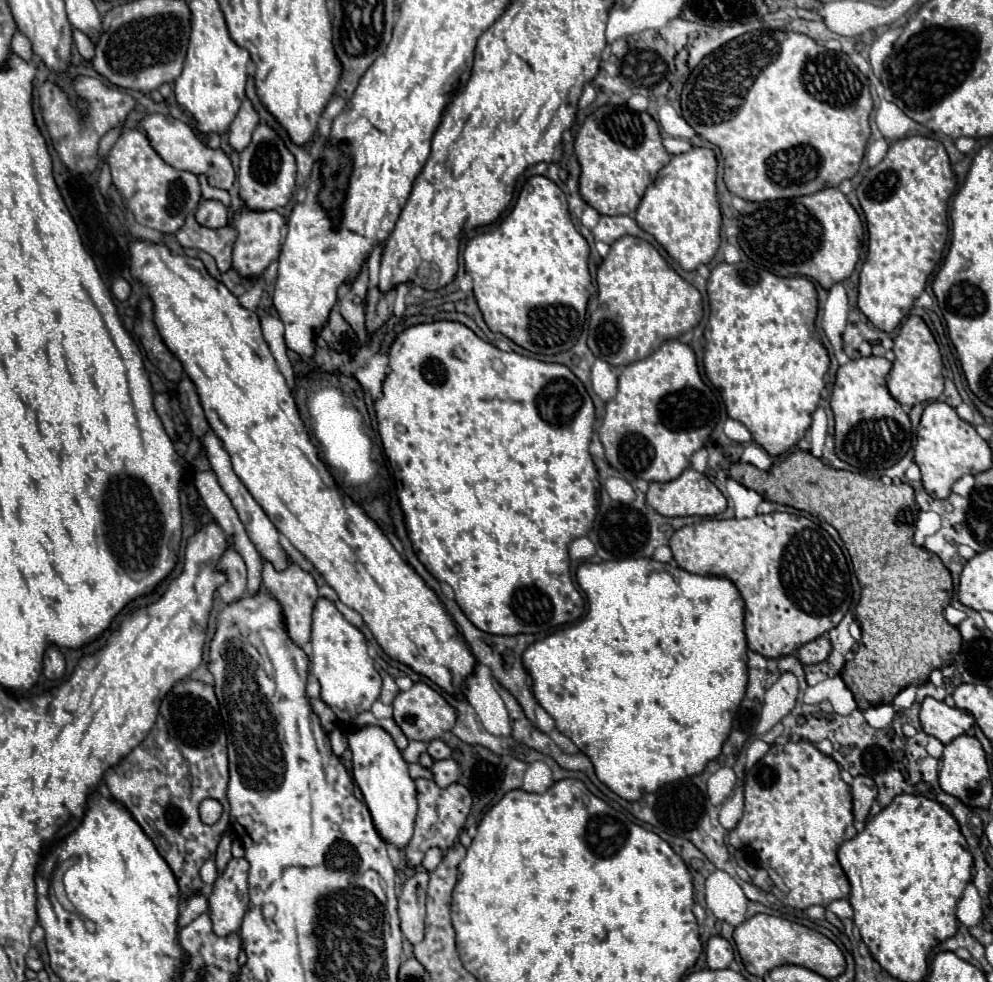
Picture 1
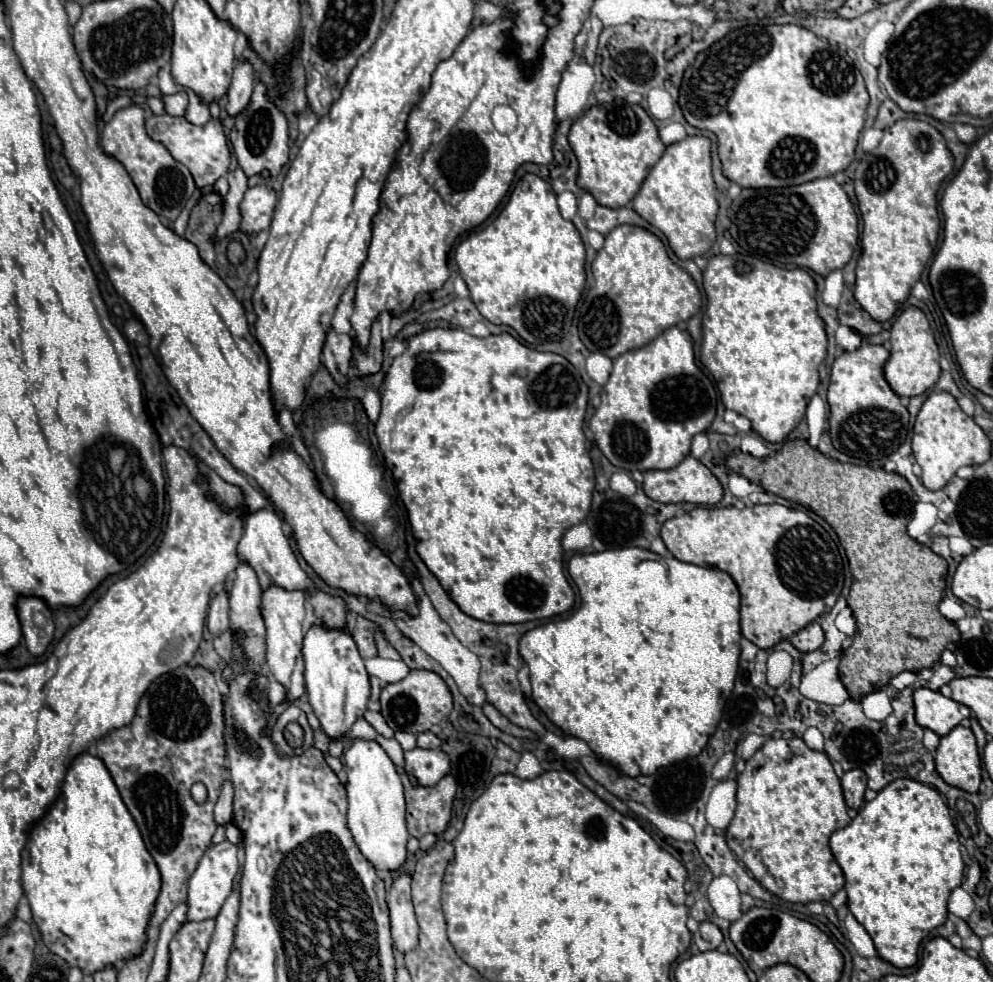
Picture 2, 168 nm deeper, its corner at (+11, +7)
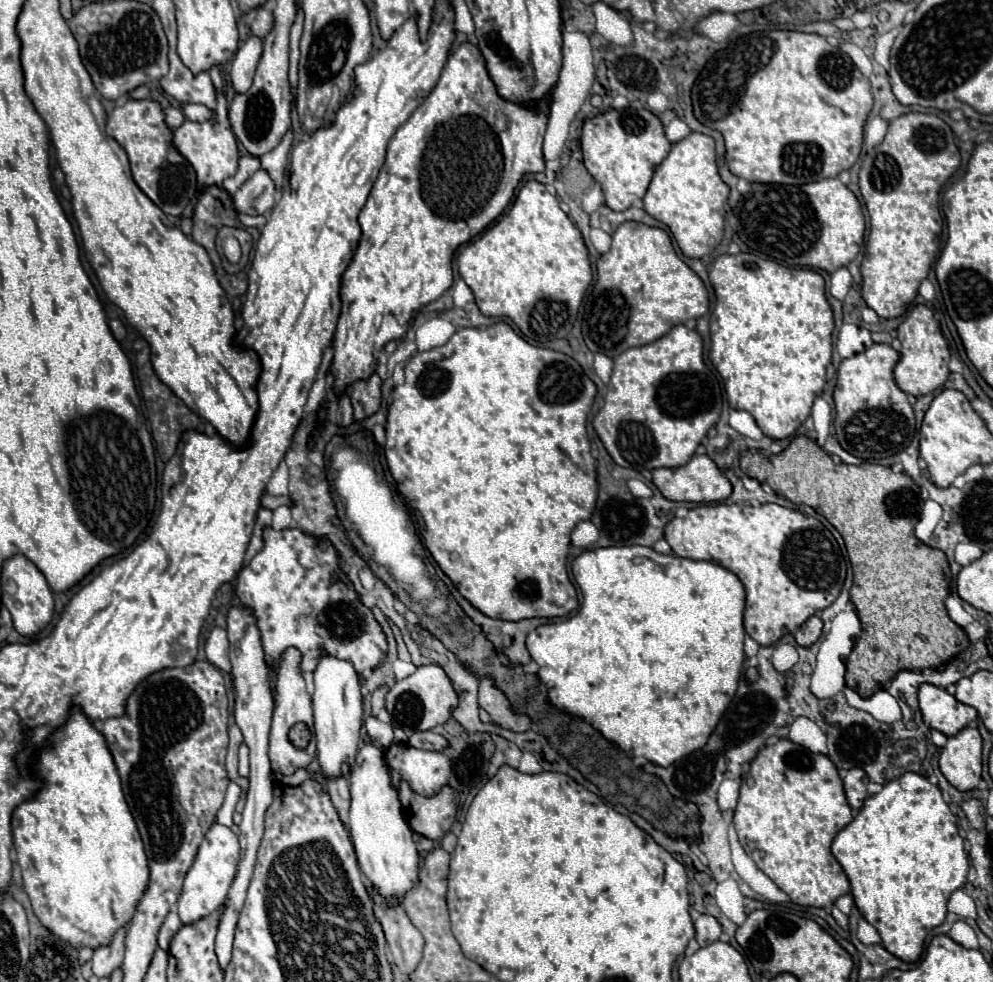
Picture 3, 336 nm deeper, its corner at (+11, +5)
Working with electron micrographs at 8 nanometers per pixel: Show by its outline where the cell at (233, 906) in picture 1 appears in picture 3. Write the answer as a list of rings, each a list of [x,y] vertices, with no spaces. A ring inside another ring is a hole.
[[[213,823],[195,855],[195,861],[191,869],[185,875],[183,881],[183,891],[177,899],[177,913],[183,923],[195,923],[207,915],[211,915],[215,909],[219,909],[229,893],[229,885],[233,883],[235,871],[237,871],[237,861],[239,861],[239,839],[237,835],[219,823]]]

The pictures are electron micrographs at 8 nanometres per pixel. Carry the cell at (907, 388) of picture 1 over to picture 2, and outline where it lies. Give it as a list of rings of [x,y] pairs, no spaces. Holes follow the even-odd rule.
[[[907,307],[893,321],[893,327],[889,333],[891,333],[891,337],[889,337],[891,357],[883,365],[883,373],[885,373],[889,387],[899,397],[913,397],[913,395],[925,393],[929,387],[933,387],[937,383],[939,373],[941,373],[939,349],[937,349],[937,343],[933,339],[933,331],[929,327],[927,317],[917,307]]]

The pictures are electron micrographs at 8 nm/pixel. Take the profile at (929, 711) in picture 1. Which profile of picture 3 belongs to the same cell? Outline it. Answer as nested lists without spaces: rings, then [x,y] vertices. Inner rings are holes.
[[[921,685],[919,689],[919,707],[923,713],[923,721],[947,737],[959,733],[971,721],[977,719],[977,711],[965,703],[959,703],[953,695],[949,695],[943,687]]]

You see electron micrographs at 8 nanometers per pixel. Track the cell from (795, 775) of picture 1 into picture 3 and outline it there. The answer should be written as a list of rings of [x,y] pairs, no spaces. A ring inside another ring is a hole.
[[[779,739],[771,747],[763,747],[751,761],[747,779],[741,783],[741,797],[735,807],[735,829],[745,853],[755,865],[783,889],[793,903],[811,907],[831,907],[837,897],[849,893],[849,879],[831,853],[833,837],[853,819],[845,799],[843,781],[829,757],[811,753],[789,739]]]

